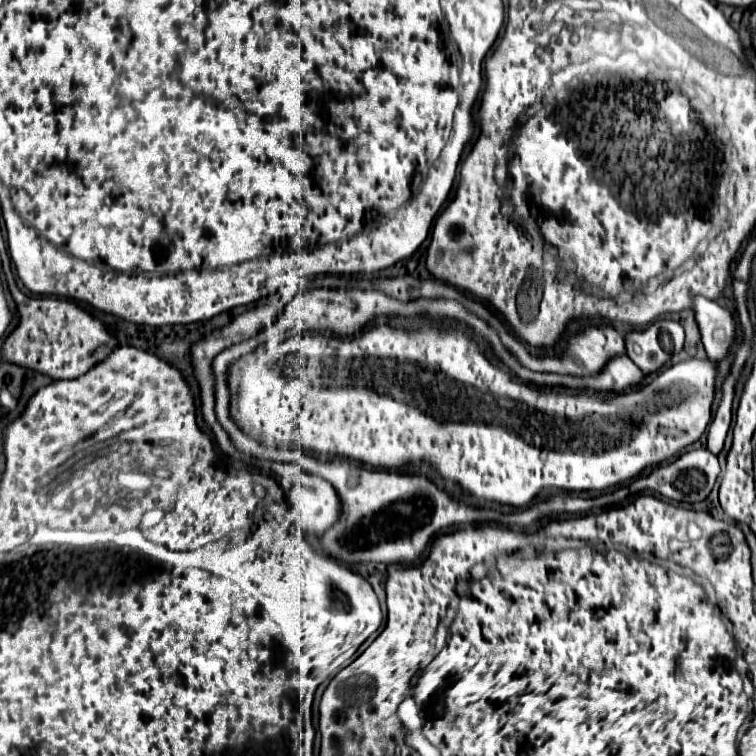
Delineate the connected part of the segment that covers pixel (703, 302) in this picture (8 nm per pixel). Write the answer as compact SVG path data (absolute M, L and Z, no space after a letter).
M704 296L692 298L692 310L696 314L696 322L702 334L702 344L708 352L710 360L720 360L726 356L728 346L734 338L734 318L714 300Z

